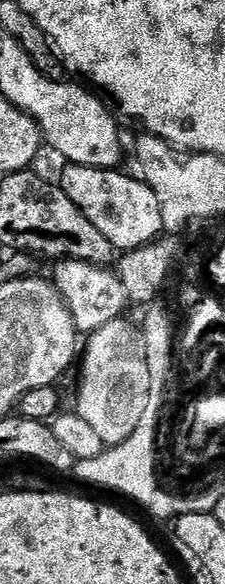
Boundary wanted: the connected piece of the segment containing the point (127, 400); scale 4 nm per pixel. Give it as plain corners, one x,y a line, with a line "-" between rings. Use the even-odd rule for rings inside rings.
123,318
121,320
113,320
108,322
108,326
100,326
100,330
89,333
87,342
84,344
84,351
80,356
80,364
82,360
82,377
78,380
78,405
76,411
80,418
84,418
84,422
88,422
98,433
98,437
104,441
108,446
113,446
118,443
123,443
140,423
140,418
143,417
144,410
147,409
149,400
149,372
148,372
148,355
145,349
145,338
143,336
143,329
136,323
129,324
129,319

